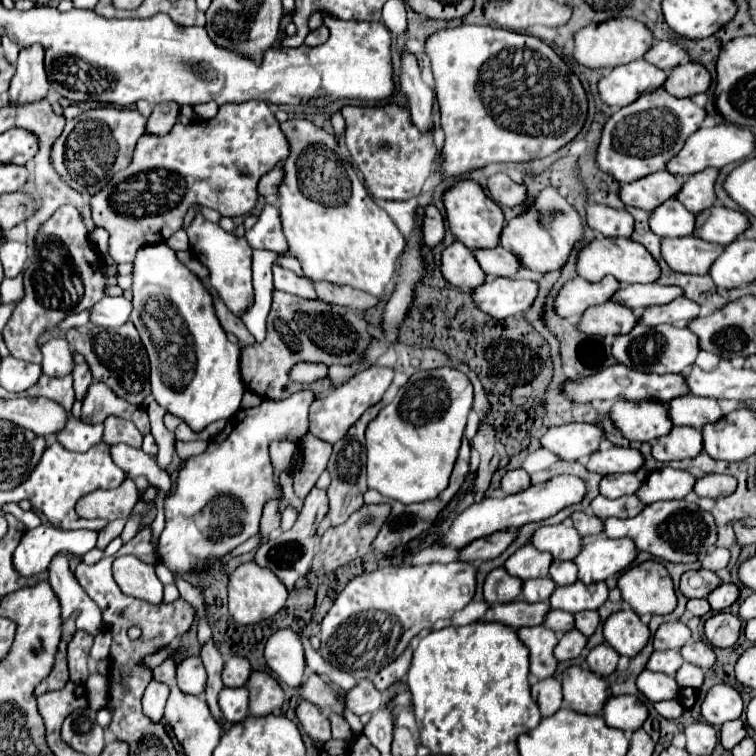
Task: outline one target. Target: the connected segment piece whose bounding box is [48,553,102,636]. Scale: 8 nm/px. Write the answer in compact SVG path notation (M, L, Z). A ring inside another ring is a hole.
M58 553L48 565L48 581L62 605L62 619L74 617L76 627L90 631L93 636L102 629L102 611L92 603L88 593L80 587L74 573L70 571L66 555Z

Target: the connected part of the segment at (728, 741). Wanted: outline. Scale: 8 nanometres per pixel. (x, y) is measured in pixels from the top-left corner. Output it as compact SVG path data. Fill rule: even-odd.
M734 719L734 721L724 723L722 729L720 729L720 743L722 743L724 749L732 749L744 737L746 737L746 727L744 727L744 723L740 719Z

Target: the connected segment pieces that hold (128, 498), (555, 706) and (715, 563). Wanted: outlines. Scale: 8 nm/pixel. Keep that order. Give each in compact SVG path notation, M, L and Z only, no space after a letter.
M124 481L116 491L92 491L76 505L76 513L86 519L128 517L134 507L134 481Z
M546 677L534 683L530 689L532 689L532 699L538 703L542 717L548 717L562 707L562 689L556 677Z
M716 547L712 553L706 553L700 557L700 563L704 569L710 569L710 571L718 571L722 567L726 567L730 561L730 551L728 549L722 549L722 547Z

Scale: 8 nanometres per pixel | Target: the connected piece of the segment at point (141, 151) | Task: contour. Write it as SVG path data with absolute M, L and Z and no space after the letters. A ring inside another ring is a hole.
M246 101L246 103L228 103L222 105L214 119L200 119L188 125L180 121L166 135L144 133L138 139L134 149L132 163L112 177L108 187L90 197L92 219L98 227L110 233L108 253L120 265L134 261L134 255L140 247L164 243L174 231L182 227L184 213L192 203L210 207L224 217L238 217L252 211L256 205L256 183L260 175L274 169L284 155L288 155L288 141L280 131L280 123L270 113L264 101Z

